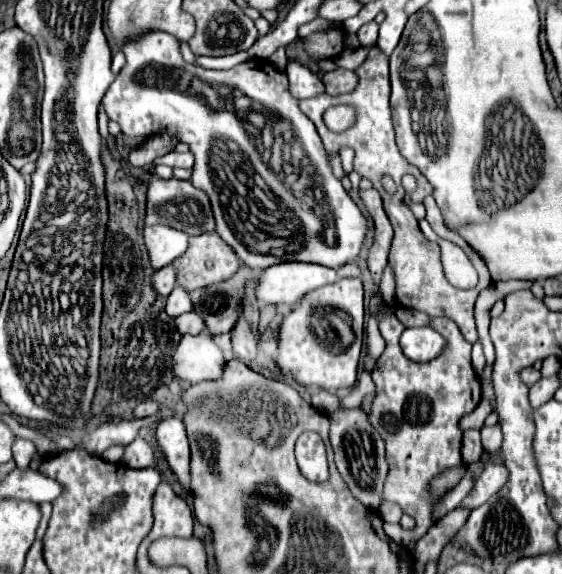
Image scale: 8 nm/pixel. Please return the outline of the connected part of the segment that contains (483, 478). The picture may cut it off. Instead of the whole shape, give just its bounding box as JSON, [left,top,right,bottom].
[460,452,508,510]

